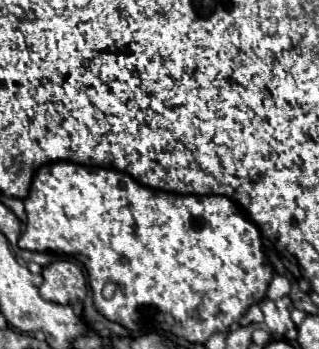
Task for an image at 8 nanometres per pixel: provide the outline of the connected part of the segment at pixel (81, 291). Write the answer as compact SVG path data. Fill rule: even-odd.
M55 261L43 269L43 283L39 287L47 301L81 307L87 295L85 275L71 261Z

